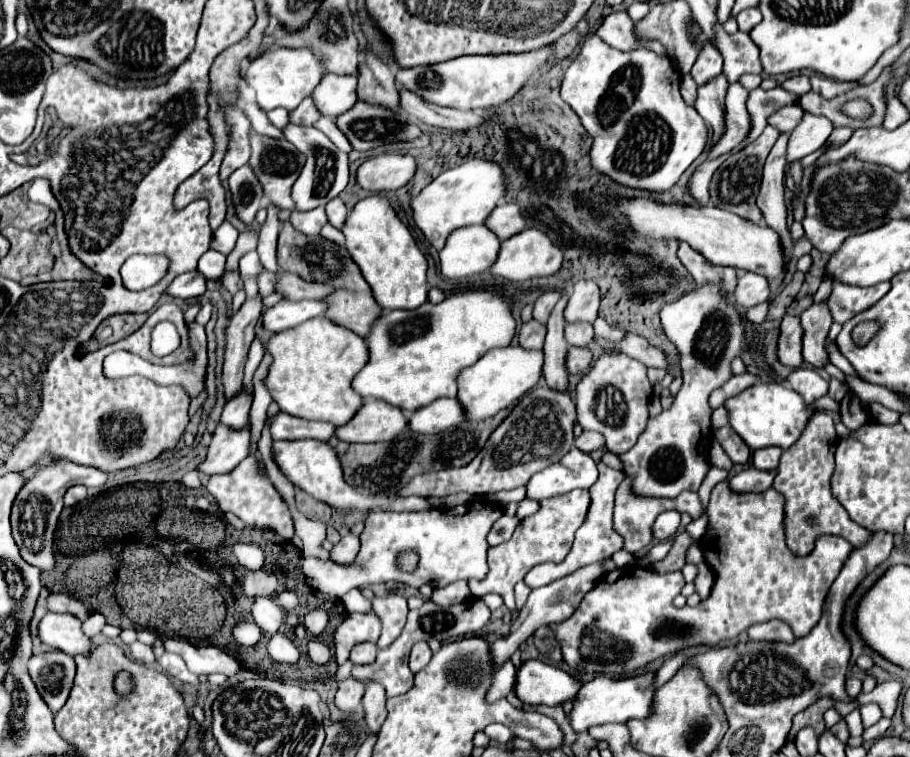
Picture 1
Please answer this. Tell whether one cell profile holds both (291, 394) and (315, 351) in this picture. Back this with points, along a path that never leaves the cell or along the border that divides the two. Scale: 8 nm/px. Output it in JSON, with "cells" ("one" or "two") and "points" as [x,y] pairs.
{"cells":"one","points":[[305,374]]}

